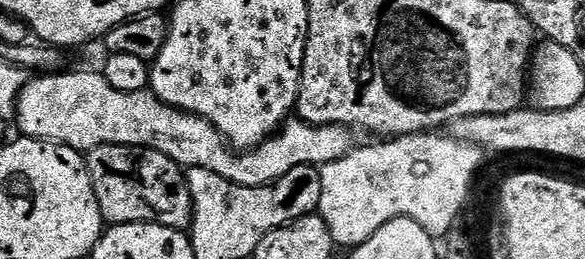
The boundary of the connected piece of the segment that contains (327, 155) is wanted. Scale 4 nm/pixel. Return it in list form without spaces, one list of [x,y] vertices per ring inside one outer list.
[[[66,71],[39,75],[22,88],[16,121],[23,137],[66,144],[83,154],[105,144],[151,148],[172,158],[183,169],[212,170],[212,174],[220,174],[220,178],[253,188],[284,178],[284,174],[296,170],[296,166],[321,166],[339,160],[356,147],[355,133],[349,128],[341,128],[338,124],[316,126],[291,118],[257,148],[238,151],[231,148],[204,118],[168,106],[149,90],[120,94],[120,90],[112,90],[97,71]]]

